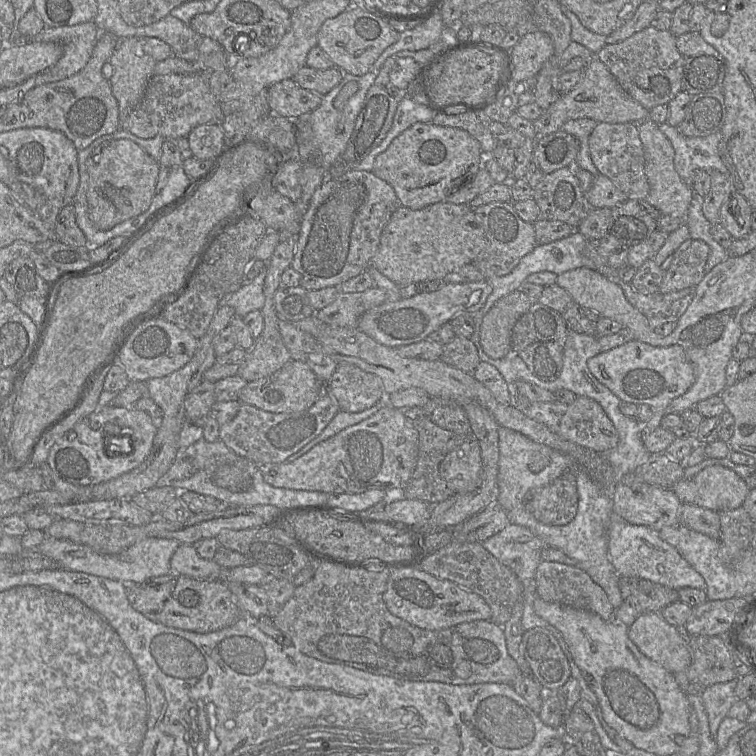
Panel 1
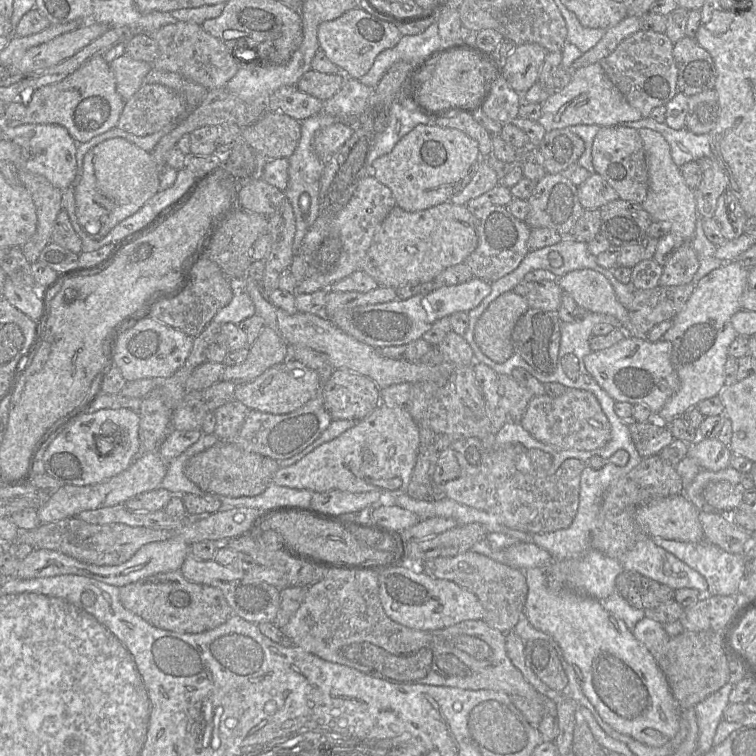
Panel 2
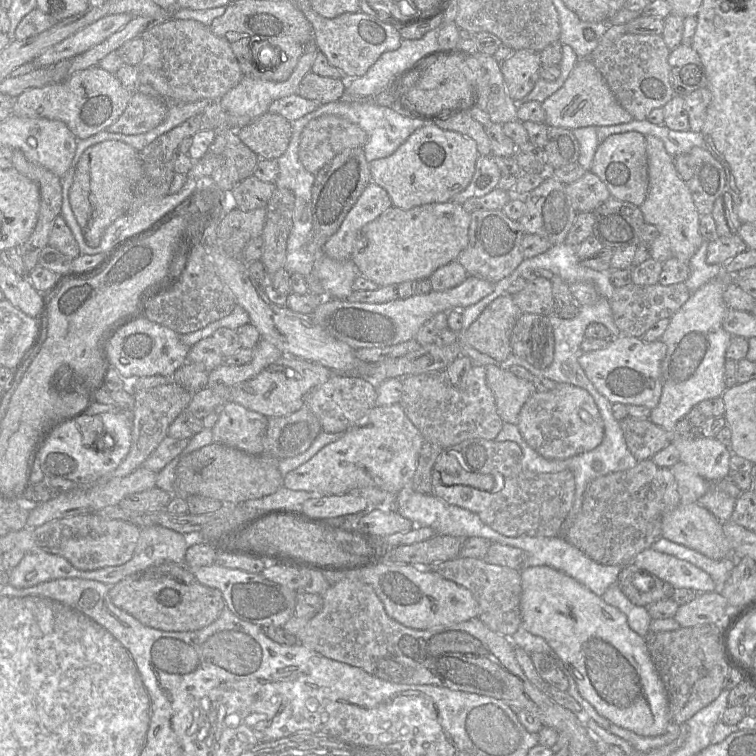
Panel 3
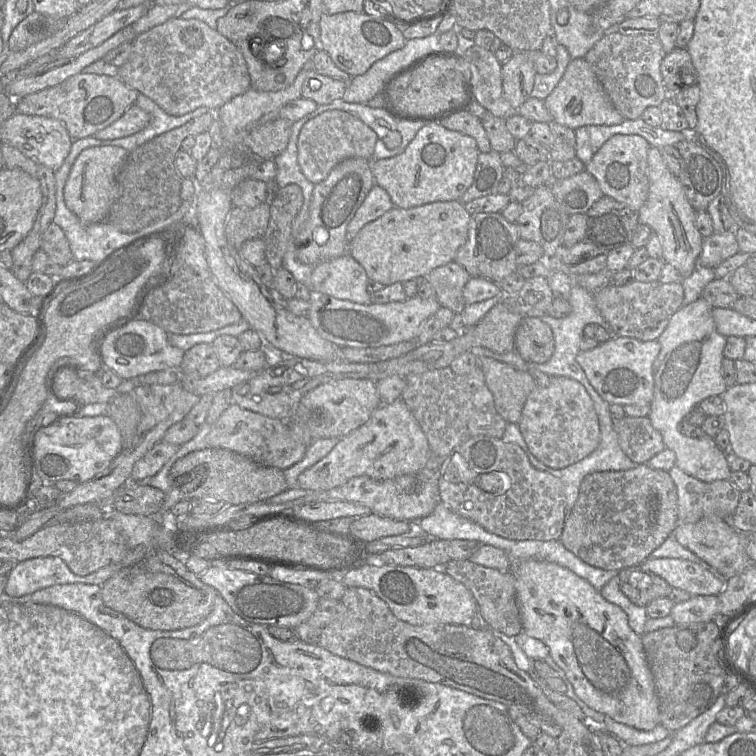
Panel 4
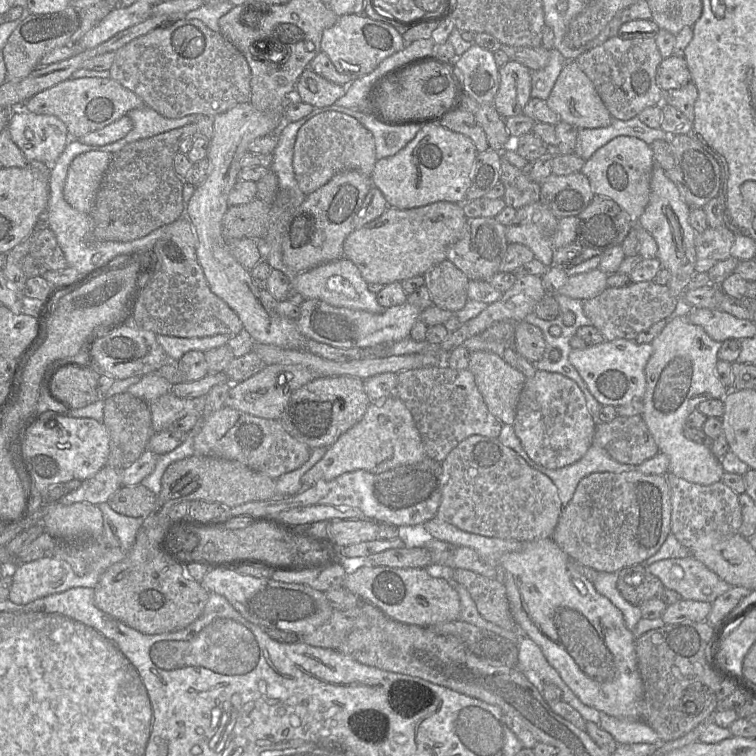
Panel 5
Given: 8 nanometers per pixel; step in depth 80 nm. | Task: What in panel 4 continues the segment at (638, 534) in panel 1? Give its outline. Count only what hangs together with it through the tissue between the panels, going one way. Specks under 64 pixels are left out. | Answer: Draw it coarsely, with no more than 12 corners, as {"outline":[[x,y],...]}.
{"outline":[[647,558],[640,566],[691,596],[725,580],[704,562]]}

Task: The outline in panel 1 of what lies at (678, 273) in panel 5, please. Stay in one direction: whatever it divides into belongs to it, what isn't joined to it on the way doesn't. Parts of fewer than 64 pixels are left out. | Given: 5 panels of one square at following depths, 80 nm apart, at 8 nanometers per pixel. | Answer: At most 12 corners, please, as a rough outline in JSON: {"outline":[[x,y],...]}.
{"outline":[[655,122],[638,128],[649,183],[662,215],[687,216],[694,189],[674,167]]}

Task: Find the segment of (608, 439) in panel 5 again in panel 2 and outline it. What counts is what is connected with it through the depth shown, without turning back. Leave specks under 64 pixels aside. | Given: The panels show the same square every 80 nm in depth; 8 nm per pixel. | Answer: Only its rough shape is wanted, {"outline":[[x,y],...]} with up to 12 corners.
{"outline":[[629,421],[642,458],[658,455],[674,437],[659,421]]}

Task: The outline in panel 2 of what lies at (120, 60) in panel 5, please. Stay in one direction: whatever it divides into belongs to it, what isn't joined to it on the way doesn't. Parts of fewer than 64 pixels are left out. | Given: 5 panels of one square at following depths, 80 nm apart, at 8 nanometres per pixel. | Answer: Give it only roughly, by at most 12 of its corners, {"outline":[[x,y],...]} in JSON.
{"outline":[[178,21],[150,37],[154,69],[207,90],[238,71],[219,39]]}

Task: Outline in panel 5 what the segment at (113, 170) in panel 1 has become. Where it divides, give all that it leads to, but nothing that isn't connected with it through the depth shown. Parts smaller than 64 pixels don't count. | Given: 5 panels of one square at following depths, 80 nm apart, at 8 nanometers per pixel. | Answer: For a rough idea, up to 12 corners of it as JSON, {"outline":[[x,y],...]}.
{"outline":[[112,157],[73,159],[63,188],[72,208],[91,212]]}

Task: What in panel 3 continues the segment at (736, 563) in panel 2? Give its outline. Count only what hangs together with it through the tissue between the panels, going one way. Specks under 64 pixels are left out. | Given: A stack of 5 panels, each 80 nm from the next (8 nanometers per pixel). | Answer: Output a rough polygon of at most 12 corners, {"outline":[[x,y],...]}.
{"outline":[[659,537],[651,548],[673,555],[711,576],[717,590],[737,560],[714,560],[696,550]]}

